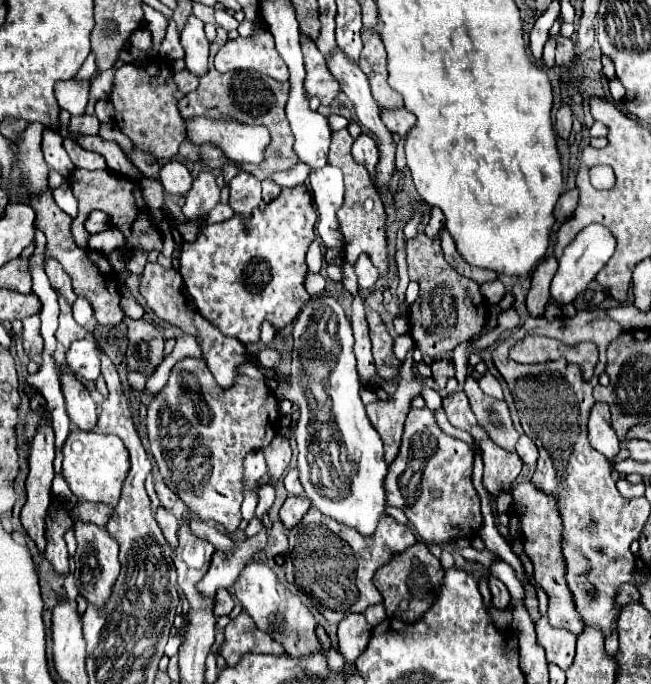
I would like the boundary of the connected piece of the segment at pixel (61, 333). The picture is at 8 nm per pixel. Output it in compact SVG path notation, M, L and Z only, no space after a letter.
M58 296L58 302L60 302L60 326L55 332L55 337L67 351L74 340L82 340L86 336L86 330L72 320L72 308L66 300L62 300L62 296Z

